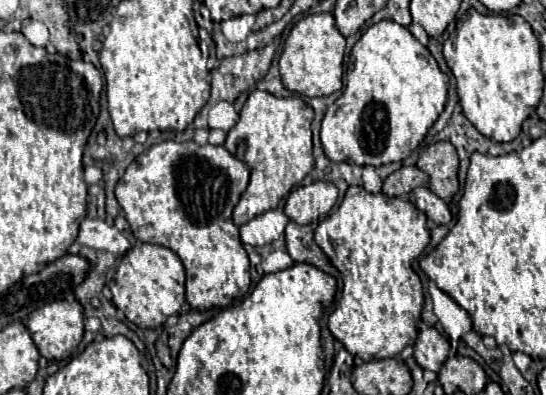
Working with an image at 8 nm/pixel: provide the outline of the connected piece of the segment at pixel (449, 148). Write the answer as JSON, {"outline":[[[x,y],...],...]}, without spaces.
{"outline":[[[436,142],[424,148],[418,168],[430,176],[428,188],[442,200],[450,200],[458,192],[458,154],[450,142]]]}

